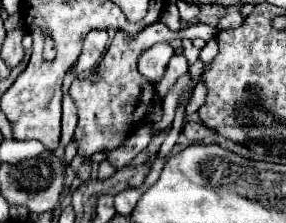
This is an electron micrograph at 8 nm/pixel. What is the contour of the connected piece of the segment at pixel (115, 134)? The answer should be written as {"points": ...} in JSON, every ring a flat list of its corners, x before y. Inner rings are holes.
{"points":[[162,21,144,27,136,37,126,35,126,31,116,31,106,51,106,57,98,65,100,81,92,83,86,77,86,79,76,79,70,85,70,95,78,105,78,125,76,125,74,139,80,145,78,153,82,157,90,157,98,151,116,149,116,143,122,143,130,133,130,129,146,117,148,105,152,103,156,91,154,85,138,73,136,61,148,47,162,41,172,41,176,37,178,33,170,31]]}

